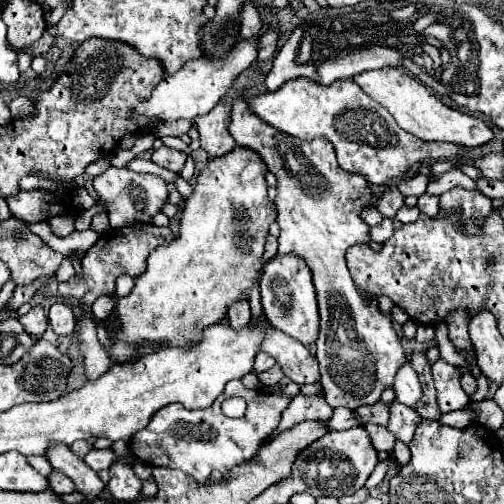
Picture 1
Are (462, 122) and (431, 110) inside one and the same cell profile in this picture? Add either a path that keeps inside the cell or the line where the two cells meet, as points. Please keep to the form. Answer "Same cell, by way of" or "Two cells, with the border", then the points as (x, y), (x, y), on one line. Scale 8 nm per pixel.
Same cell, by way of (444, 127)

